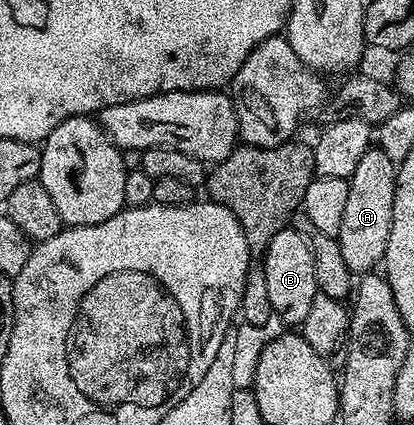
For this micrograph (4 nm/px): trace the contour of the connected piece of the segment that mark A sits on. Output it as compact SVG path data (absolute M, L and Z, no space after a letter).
M371 147L362 158L356 171L349 177L348 203L344 206L344 219L340 219L338 242L344 254L344 263L348 263L350 272L365 275L377 270L383 264L388 235L392 231L392 207L396 195L396 162L388 159L384 151Z

